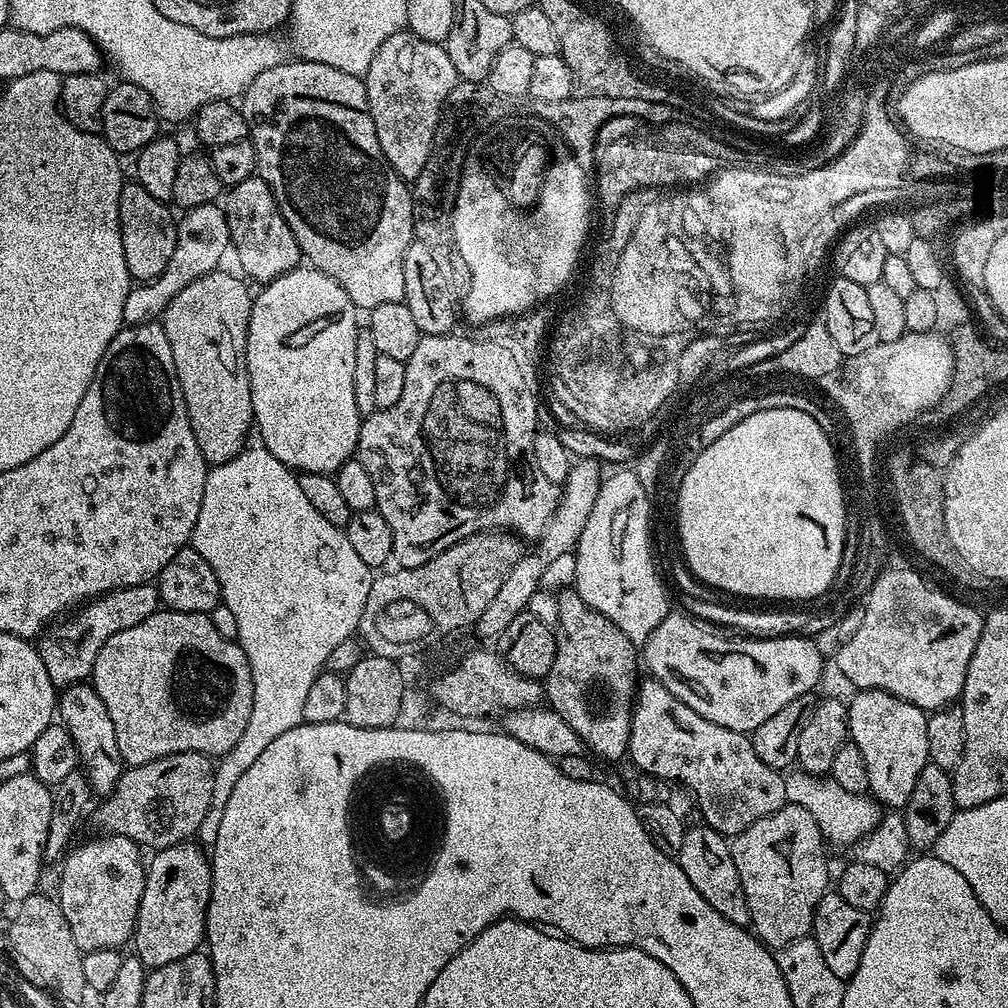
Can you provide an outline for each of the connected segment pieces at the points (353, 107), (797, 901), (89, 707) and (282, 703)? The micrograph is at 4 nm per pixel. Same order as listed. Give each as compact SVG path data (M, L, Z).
M292 58L258 74L258 78L254 78L254 82L250 82L250 86L245 90L238 107L240 113L246 118L248 135L256 151L256 171L266 182L266 186L270 186L270 190L282 210L282 218L286 218L286 226L290 226L290 230L298 242L301 257L311 267L334 278L334 282L338 282L338 286L342 286L342 290L346 290L346 294L350 294L350 302L356 305L357 309L371 310L382 306L382 302L403 301L406 290L404 255L414 239L412 193L409 185L401 180L400 175L390 166L390 162L386 162L386 154L382 154L382 146L378 146L378 134L374 130L374 118L368 109L363 79L354 74L345 74L342 70L334 70L334 66L326 66L322 62Z
M784 804L772 815L759 819L747 827L729 843L735 869L738 870L743 893L746 894L747 908L750 910L751 929L757 939L777 950L800 938L807 937L812 930L813 912L817 903L827 892L828 860L824 854L826 842L818 830L818 824L811 817L810 810L797 804Z
M91 683L71 684L59 693L58 720L64 725L70 738L74 738L82 771L88 777L93 793L100 798L108 796L114 790L114 786L118 786L120 775L126 765L118 750L118 738L114 735L114 721L106 711L106 702L98 698Z
M262 446L245 447L244 451L239 452L230 462L217 464L209 471L206 478L206 490L202 494L202 510L198 510L198 522L192 531L190 546L206 562L210 562L210 570L214 570L215 577L218 578L220 587L220 598L223 604L230 606L231 613L234 614L235 621L238 622L238 634L236 640L240 648L246 654L250 662L250 674L254 678L254 706L250 710L250 722L246 722L246 730L242 738L238 738L238 746L234 746L225 756L219 757L215 761L216 773L214 774L214 798L212 799L212 808L206 814L198 833L198 840L201 845L211 846L218 838L218 822L222 822L222 810L230 798L230 790L242 779L242 774L250 770L250 765L258 759L258 754L266 751L266 746L274 742L274 738L279 738L281 734L286 734L286 730L294 730L294 726L304 723L303 708L306 707L306 694L310 694L310 686L320 677L321 672L325 671L324 663L326 658L330 658L330 650L338 646L338 642L346 642L353 639L354 633L359 629L360 619L362 618L362 606L366 606L366 594L370 594L370 586L374 579L373 569L358 558L358 554L350 546L350 538L345 529L334 526L314 510L313 504L302 494L302 486L298 479L297 473L291 468L287 468L274 454L270 454Z

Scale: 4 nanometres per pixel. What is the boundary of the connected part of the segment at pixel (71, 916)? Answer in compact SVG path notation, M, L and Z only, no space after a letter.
M104 834L99 837L101 840L88 840L85 844L80 844L71 849L63 857L62 865L64 869L60 872L60 893L58 893L58 899L60 902L60 909L62 914L66 914L66 922L70 925L70 934L74 934L74 942L78 942L81 953L93 952L94 950L106 950L107 948L123 949L124 943L127 945L132 939L133 932L136 931L136 919L138 918L138 906L142 902L142 890L144 889L144 874L146 871L145 857L140 857L142 853L141 845L135 844L130 838L125 836L118 836L115 834Z

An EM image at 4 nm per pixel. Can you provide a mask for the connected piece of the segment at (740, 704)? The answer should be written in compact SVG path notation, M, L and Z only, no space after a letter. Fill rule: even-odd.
M669 611L666 618L662 618L662 622L652 631L651 636L644 641L642 645L642 664L649 668L651 679L662 682L662 686L666 690L670 690L670 694L674 694L674 698L678 698L678 702L686 702L686 706L690 706L690 710L694 710L694 714L702 714L702 718L706 718L706 722L714 722L718 726L726 726L726 730L734 730L735 732L743 732L745 734L752 733L758 726L762 726L762 722L766 722L766 718L770 718L774 714L778 714L778 710L782 710L782 706L790 706L790 702L794 702L799 696L807 696L813 690L812 687L820 680L820 675L824 672L824 656L820 653L820 648L816 645L815 639L807 636L789 636L781 634L773 640L727 640L724 636L719 636L719 631L709 630L699 619L685 614L683 611Z

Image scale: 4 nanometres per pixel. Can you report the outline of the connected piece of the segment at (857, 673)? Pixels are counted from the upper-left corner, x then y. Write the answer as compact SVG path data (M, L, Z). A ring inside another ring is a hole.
M892 568L889 572L888 569L881 571L880 575L876 577L872 589L867 592L866 599L862 605L865 608L865 618L863 619L862 626L859 627L858 634L855 634L848 641L841 643L838 647L840 649L836 652L836 668L853 684L853 689L863 690L865 688L873 688L874 690L889 692L925 710L935 710L955 705L964 692L966 670L970 666L970 658L974 654L974 646L978 646L978 638L982 634L984 622L981 613L978 614L970 605L963 604L962 601L955 600L954 597L947 596L946 593L939 592L936 588L931 588L912 568Z

